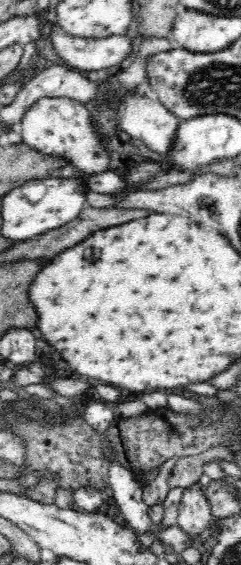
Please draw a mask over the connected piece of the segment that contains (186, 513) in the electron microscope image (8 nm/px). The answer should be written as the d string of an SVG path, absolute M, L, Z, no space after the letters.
M199 483L186 488L178 510L177 528L187 534L189 543L196 544L198 536L212 528L215 519L208 498L199 489Z

